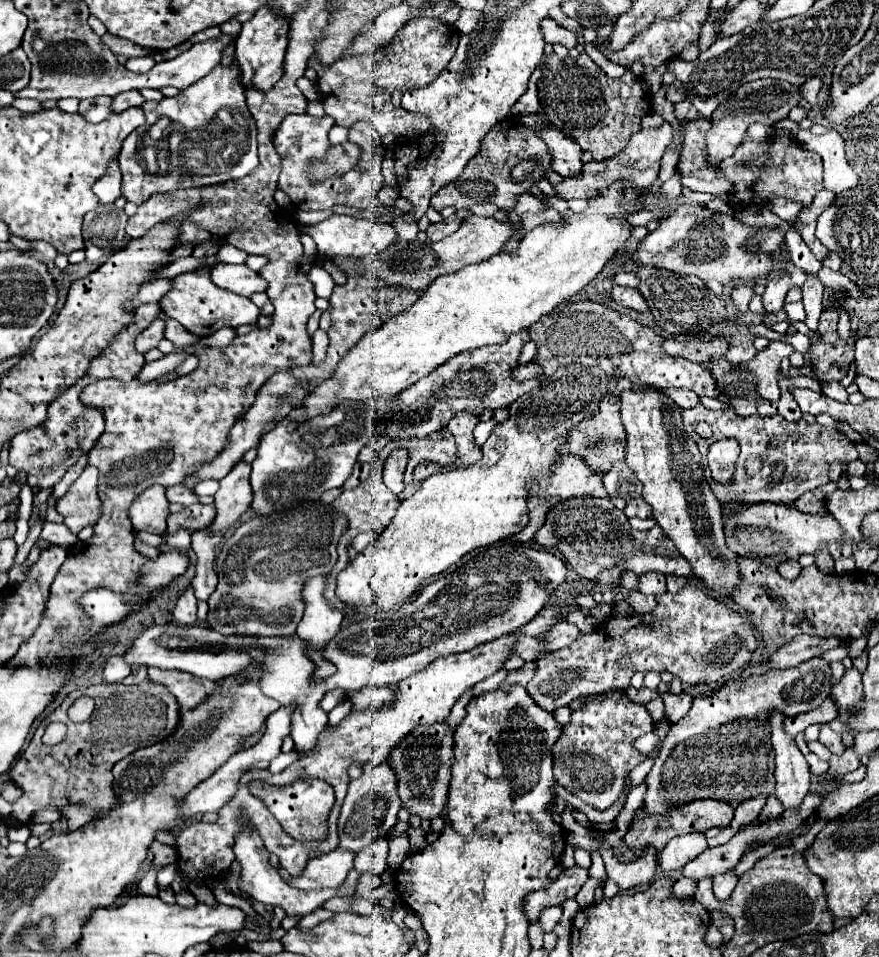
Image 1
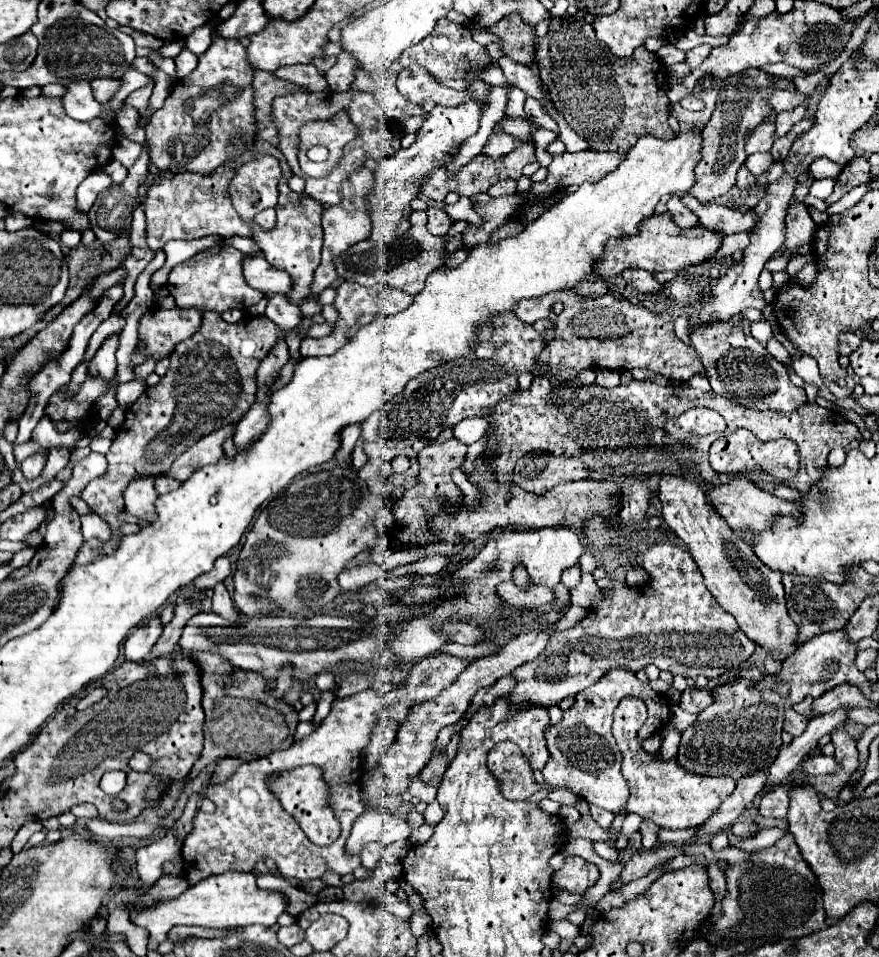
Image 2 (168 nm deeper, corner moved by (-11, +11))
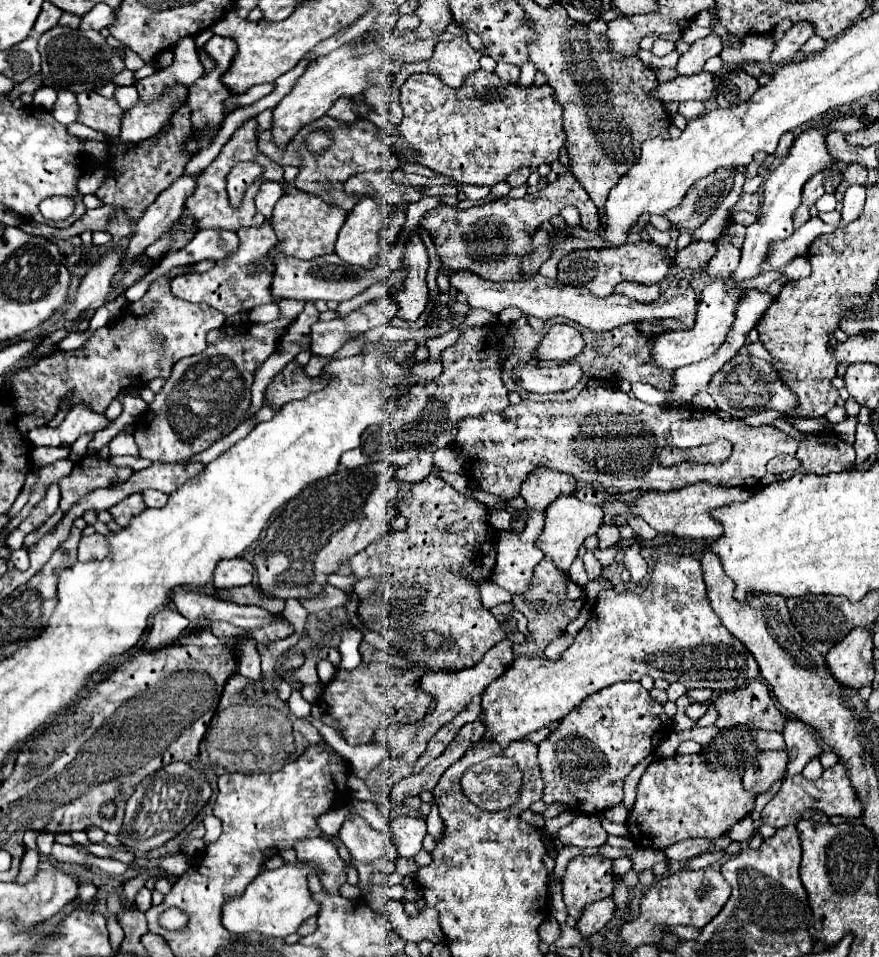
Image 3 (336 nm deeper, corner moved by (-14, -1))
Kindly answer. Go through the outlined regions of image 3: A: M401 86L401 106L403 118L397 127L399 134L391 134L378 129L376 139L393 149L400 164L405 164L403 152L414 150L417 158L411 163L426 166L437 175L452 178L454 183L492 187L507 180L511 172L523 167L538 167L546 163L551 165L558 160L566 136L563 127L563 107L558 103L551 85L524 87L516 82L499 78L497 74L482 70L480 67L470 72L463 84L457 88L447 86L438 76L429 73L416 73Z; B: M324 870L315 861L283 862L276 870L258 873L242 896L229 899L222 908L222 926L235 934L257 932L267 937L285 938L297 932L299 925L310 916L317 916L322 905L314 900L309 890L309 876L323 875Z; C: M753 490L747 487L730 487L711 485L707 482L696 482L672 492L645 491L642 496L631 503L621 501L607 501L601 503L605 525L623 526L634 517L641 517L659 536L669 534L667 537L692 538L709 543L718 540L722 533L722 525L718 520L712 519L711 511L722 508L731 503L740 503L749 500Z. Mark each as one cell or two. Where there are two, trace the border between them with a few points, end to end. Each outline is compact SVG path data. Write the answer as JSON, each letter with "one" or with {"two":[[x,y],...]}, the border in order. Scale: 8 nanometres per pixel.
{"A":"one","B":"one","C":"one"}

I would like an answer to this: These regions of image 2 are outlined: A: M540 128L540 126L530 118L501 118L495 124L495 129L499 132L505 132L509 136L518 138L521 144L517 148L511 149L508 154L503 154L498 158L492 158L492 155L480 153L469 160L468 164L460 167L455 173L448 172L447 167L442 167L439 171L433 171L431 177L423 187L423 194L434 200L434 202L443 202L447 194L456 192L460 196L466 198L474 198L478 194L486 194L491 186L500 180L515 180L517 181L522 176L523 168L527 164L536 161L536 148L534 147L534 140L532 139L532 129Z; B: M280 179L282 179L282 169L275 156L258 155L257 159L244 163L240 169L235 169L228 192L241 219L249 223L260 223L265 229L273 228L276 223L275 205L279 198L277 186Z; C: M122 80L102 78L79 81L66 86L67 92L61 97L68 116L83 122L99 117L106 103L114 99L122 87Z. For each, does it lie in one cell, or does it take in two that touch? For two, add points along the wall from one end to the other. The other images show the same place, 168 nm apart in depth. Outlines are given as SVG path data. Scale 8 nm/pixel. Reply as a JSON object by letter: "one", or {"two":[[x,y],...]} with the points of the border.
{"A":"one","B":{"two":[[274,207],[264,207],[252,218],[254,221]]},"C":{"two":[[90,82],[93,95],[103,105]]}}

